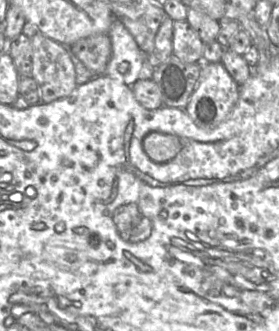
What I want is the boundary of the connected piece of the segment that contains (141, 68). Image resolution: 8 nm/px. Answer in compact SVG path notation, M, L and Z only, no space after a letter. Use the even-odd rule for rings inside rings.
M113 19L107 36L112 44L112 57L105 71L106 76L126 86L133 86L139 78L152 78L154 69L149 66L148 53L139 48L120 21Z

